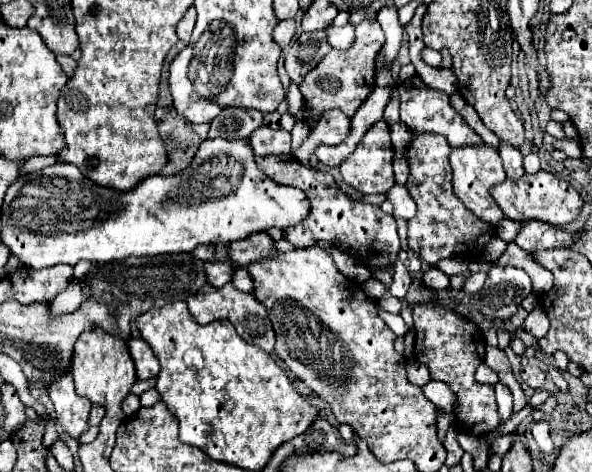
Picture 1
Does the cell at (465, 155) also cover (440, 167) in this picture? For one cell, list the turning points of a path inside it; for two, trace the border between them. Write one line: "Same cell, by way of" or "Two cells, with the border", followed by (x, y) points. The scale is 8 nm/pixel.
Two cells, with the border (451, 147), (449, 161), (451, 173), (453, 173), (453, 189), (456, 196), (462, 200), (468, 210), (474, 212), (484, 222), (489, 222), (494, 228)

